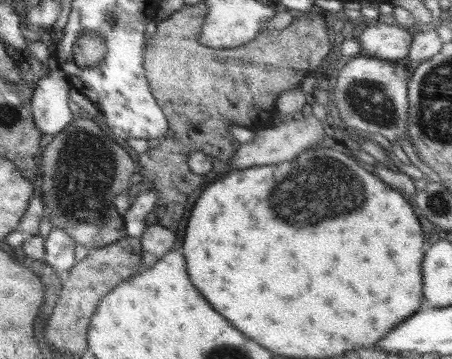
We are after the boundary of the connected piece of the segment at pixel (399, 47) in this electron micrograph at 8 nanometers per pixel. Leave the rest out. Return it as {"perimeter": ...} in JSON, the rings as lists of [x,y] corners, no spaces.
{"perimeter":[[[378,22],[367,26],[359,40],[369,57],[406,63],[413,36],[405,27]]]}

